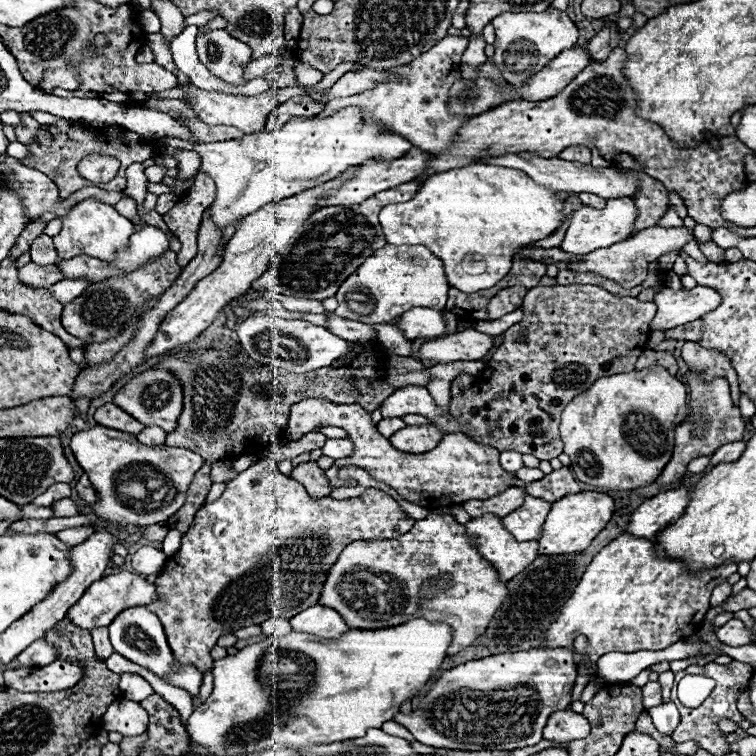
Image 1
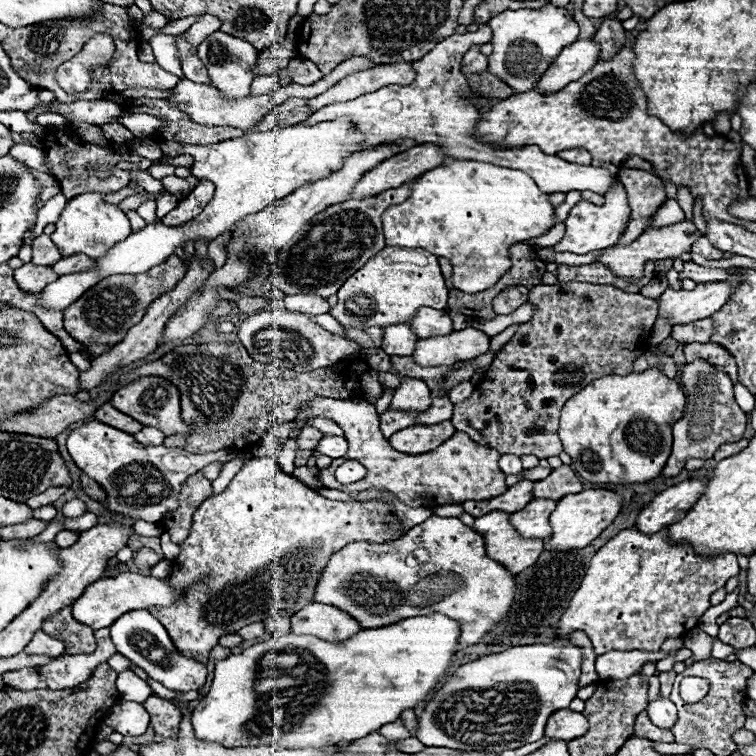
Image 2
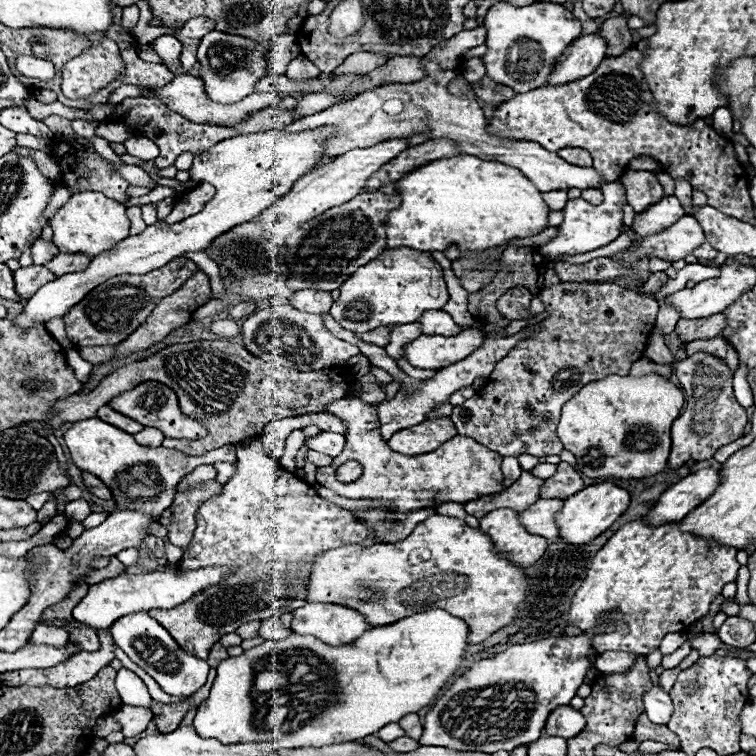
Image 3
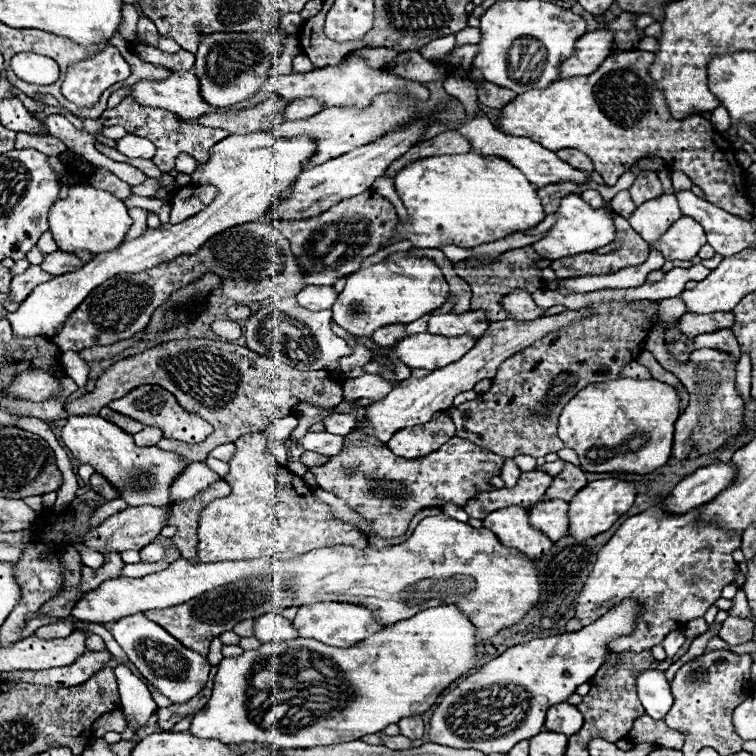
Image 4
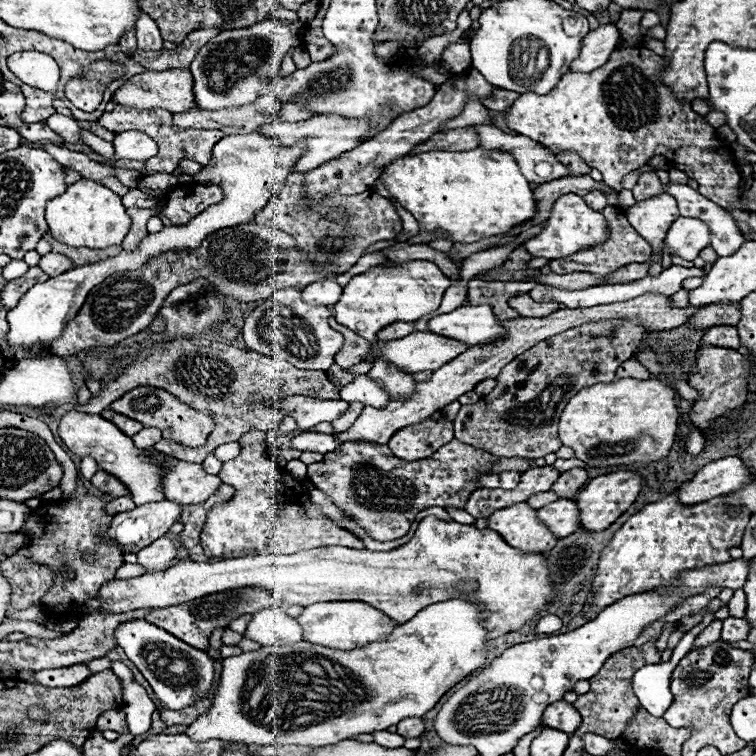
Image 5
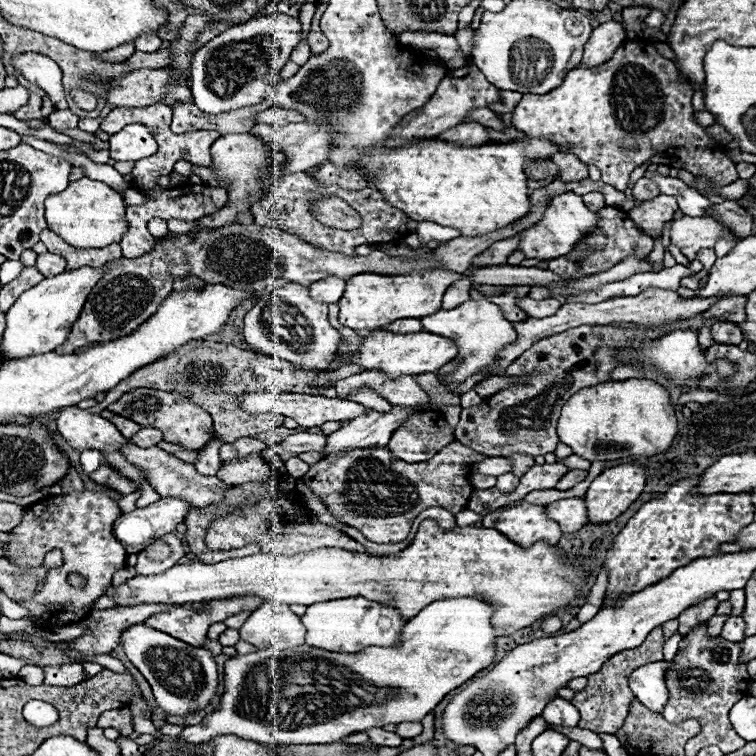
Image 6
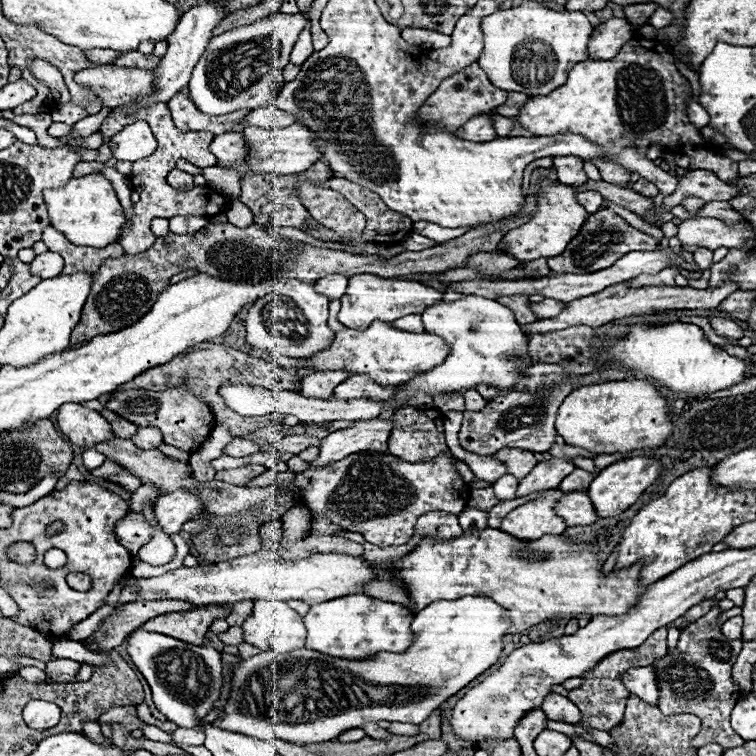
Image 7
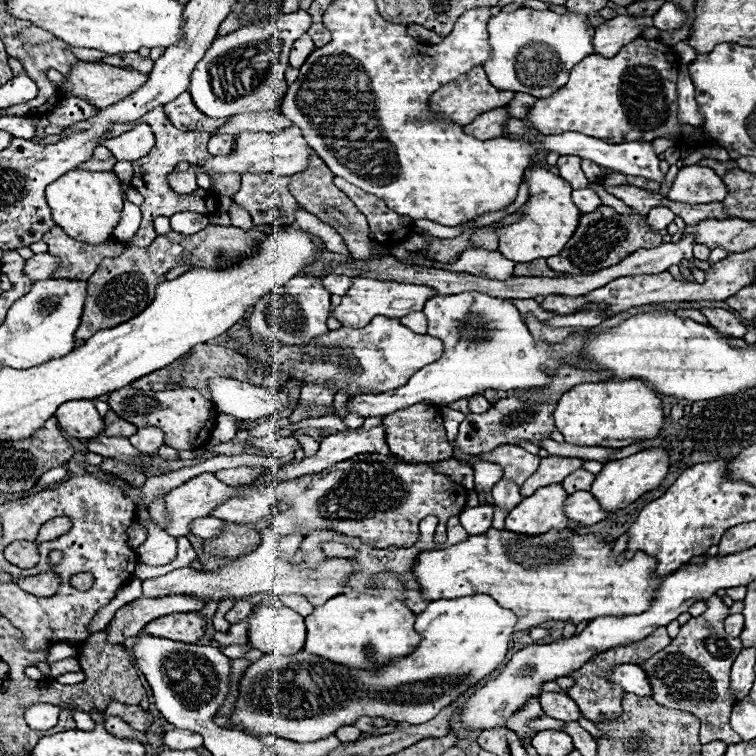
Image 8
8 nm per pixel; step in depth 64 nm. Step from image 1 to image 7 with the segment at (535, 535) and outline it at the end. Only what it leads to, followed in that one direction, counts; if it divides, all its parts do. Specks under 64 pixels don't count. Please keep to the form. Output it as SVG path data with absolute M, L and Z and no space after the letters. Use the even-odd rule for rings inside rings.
M572 492L566 494L556 504L556 514L560 514L568 528L572 526L588 526L596 522L600 516L596 514L596 508L592 500L588 498L588 492Z

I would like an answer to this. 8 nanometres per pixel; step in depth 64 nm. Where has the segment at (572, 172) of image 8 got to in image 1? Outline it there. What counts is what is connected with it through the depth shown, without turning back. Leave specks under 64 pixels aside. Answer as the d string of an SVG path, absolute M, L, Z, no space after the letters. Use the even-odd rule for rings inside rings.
M570 146L564 152L560 152L560 158L580 164L590 164L590 150L586 146Z

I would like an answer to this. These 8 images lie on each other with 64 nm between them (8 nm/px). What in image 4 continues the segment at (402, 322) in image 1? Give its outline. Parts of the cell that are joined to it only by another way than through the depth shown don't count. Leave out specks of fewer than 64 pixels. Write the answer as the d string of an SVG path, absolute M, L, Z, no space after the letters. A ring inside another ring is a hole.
M468 310L462 314L432 314L428 320L428 332L442 336L464 336L470 334L474 340L482 338L490 326L484 310Z

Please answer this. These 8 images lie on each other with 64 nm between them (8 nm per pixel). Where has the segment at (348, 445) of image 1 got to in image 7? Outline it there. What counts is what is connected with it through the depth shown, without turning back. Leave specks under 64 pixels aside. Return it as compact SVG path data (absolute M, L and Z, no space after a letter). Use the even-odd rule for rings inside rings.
M286 436L280 442L274 442L272 448L276 448L280 454L290 452L290 454L300 454L308 446L320 446L320 440L314 436Z

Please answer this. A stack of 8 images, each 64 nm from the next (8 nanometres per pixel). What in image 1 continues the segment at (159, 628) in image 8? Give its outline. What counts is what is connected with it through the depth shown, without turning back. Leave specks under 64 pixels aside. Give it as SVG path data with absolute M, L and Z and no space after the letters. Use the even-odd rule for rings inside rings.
M264 458L264 460L258 460L254 462L248 470L240 472L232 482L226 484L226 490L220 498L216 498L214 502L208 502L204 504L198 512L196 512L196 518L190 526L190 530L182 536L182 542L180 542L180 550L170 556L166 560L166 566L164 566L164 572L158 576L156 584L160 586L160 600L158 602L152 602L148 604L148 610L152 610L160 622L164 624L164 632L168 636L168 644L176 656L178 662L190 662L192 666L196 666L198 670L204 670L212 666L212 656L210 656L210 650L216 646L216 640L224 634L232 634L240 628L246 628L246 626L252 626L252 624L262 624L264 620L268 618L292 618L292 614L298 614L300 610L308 608L308 606L314 606L318 602L318 596L320 596L320 590L322 590L322 584L324 584L324 578L330 570L330 566L336 562L336 558L340 556L340 552L354 540L388 540L388 538L396 538L400 534L404 534L408 528L414 526L414 520L408 518L400 506L396 504L396 500L380 490L366 490L360 498L350 498L350 500L334 500L334 498L312 498L304 486L296 480L292 480L290 476L284 476L276 462L272 458Z

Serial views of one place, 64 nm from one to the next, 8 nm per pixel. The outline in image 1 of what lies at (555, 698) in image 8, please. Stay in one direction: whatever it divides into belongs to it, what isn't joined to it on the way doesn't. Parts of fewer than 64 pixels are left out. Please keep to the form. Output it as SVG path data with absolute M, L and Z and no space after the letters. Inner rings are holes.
M558 710L548 718L548 724L544 728L544 738L558 744L580 740L588 734L590 734L588 720L572 710Z

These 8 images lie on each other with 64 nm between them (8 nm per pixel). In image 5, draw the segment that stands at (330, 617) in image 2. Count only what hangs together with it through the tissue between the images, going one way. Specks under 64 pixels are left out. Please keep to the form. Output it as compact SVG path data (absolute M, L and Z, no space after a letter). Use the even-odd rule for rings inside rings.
M346 600L346 602L316 602L296 618L300 626L304 628L304 640L326 646L326 648L338 648L338 650L354 650L360 646L366 646L368 642L386 640L392 630L398 626L390 616L376 610L374 606L358 600Z

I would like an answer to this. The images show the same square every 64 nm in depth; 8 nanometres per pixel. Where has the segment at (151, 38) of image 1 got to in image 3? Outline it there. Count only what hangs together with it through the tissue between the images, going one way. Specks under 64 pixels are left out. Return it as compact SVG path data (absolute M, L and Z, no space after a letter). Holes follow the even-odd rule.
M163 35L152 42L152 48L162 56L162 63L172 73L181 74L184 70L179 65L179 55L183 44L172 35Z

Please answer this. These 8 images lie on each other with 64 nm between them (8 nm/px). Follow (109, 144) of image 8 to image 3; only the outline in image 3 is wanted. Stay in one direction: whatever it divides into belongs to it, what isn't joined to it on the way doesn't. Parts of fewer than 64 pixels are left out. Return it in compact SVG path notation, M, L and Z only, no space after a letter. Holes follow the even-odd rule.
M130 136L124 140L124 148L128 154L142 160L154 160L160 153L158 146L144 136Z

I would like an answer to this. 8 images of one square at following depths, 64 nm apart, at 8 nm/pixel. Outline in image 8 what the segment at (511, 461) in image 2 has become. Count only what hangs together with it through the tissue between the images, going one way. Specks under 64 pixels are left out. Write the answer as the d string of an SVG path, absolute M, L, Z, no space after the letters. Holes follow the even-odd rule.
M500 480L494 488L492 488L492 498L494 498L494 504L502 510L512 510L516 508L516 504L522 500L520 496L520 490L514 482L504 482Z

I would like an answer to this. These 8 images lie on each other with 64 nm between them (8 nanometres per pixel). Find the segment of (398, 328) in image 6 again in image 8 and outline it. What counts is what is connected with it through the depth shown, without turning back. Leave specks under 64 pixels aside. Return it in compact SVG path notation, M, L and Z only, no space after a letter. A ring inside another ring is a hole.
M412 312L404 318L400 318L404 322L404 326L408 326L412 332L418 332L418 334L426 334L426 328L428 328L428 322L426 322L426 316L424 312Z

